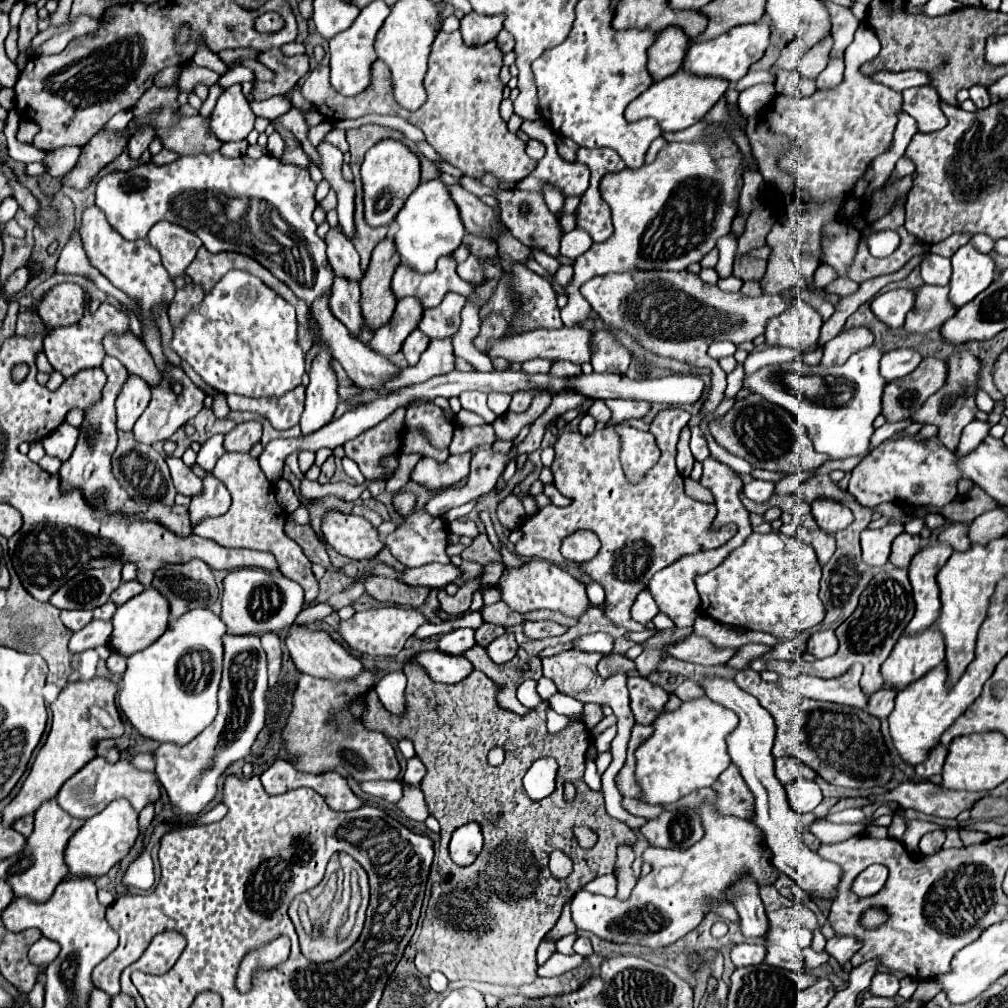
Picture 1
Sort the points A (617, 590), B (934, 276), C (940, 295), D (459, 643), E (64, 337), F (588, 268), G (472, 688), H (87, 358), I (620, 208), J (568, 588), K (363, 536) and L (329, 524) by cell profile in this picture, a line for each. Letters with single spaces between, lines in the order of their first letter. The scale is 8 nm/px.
A
B
C
D
E H
F I
G
J
K L

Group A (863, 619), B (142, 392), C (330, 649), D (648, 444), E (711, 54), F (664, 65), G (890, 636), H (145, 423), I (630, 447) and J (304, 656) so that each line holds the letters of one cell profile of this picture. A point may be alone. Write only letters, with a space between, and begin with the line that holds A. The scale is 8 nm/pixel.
A G
B
C J
D I
E
F
H

